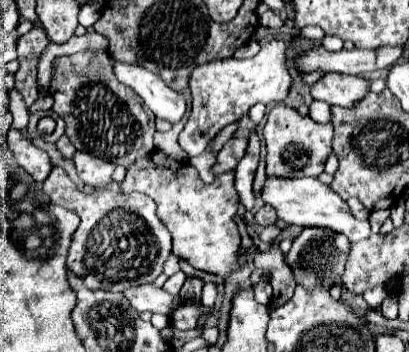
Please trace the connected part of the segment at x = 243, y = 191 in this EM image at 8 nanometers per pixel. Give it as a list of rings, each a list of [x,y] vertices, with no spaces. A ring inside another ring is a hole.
[[[253,130],[249,134],[249,144],[247,144],[247,152],[243,156],[243,160],[239,162],[239,166],[235,168],[235,190],[239,192],[239,198],[243,202],[243,206],[247,210],[251,210],[255,206],[255,196],[253,196],[253,174],[259,162],[259,138],[257,132]]]

